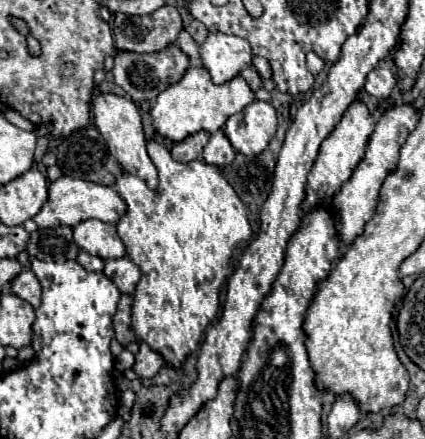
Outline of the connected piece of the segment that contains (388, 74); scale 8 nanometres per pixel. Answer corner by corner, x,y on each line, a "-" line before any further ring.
379,64
375,70
369,72
365,82
365,92
379,100
385,100
391,96
395,84
397,84
397,78
393,68
389,64

